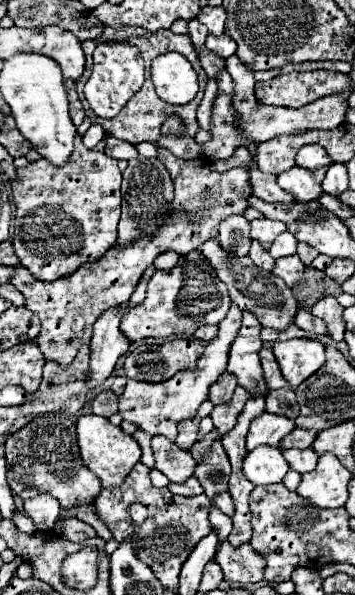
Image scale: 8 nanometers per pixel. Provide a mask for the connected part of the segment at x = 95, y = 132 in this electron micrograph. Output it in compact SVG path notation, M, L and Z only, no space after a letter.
M92 124L92 126L86 130L86 134L82 136L82 144L84 144L84 146L96 146L104 136L106 136L106 134L104 134L104 128L102 128L100 124Z

